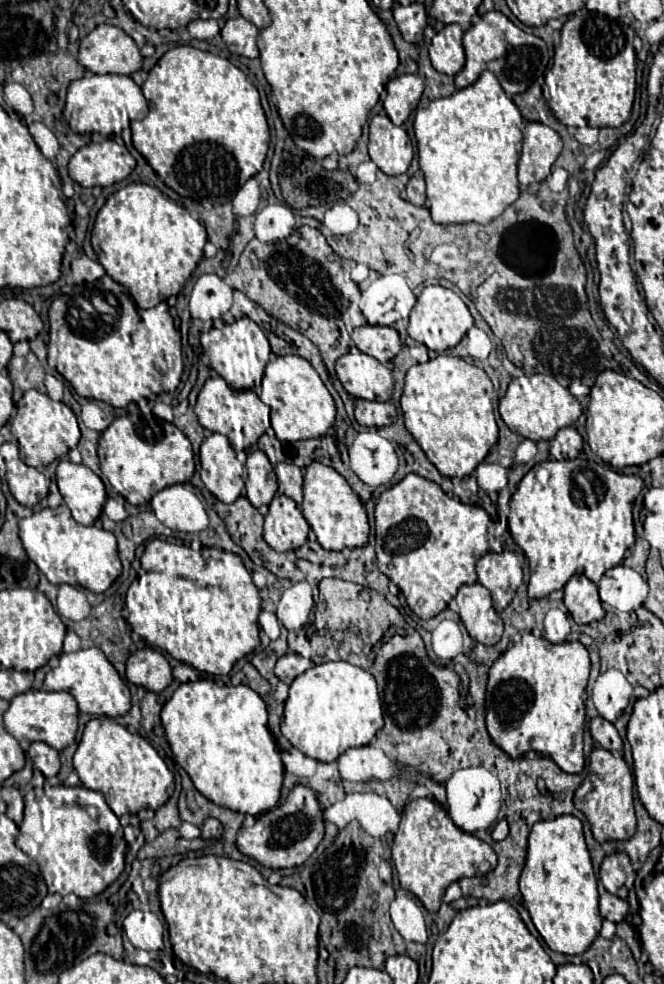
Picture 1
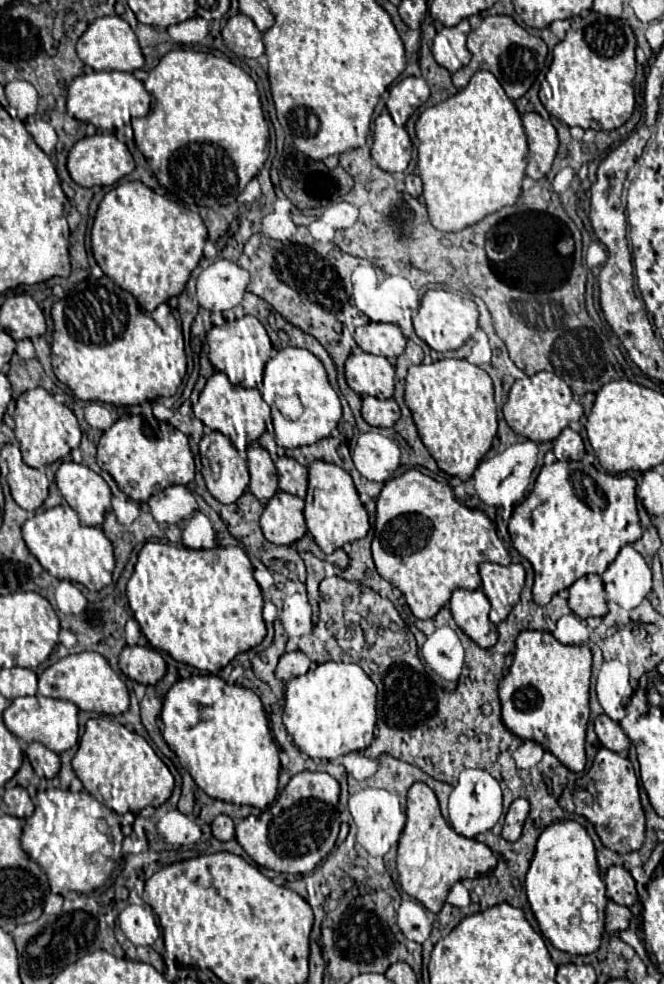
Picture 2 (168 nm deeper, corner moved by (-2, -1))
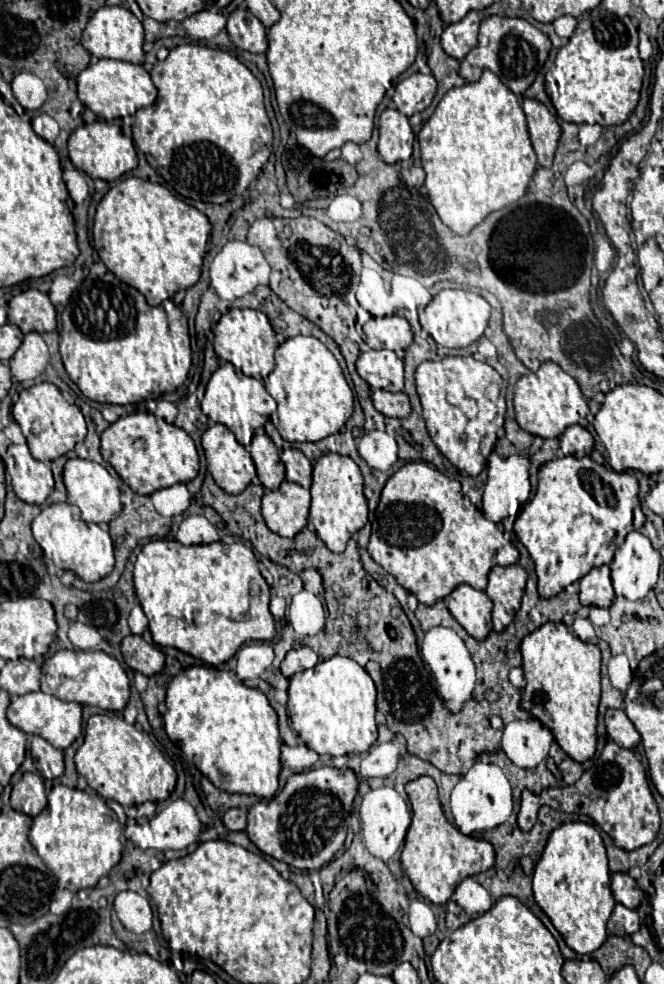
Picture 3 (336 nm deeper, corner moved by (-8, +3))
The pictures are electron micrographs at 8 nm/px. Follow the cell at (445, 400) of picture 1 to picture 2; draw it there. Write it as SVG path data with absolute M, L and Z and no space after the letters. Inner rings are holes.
M455 358L437 360L429 366L417 364L411 366L407 374L405 402L437 466L451 476L469 480L497 434L497 404L493 400L493 382L489 374L467 360Z

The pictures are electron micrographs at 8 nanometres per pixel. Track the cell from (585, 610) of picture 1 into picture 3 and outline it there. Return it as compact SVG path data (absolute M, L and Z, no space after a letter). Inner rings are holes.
M595 566L587 576L579 580L579 600L583 606L609 608L615 592L609 578L609 566Z

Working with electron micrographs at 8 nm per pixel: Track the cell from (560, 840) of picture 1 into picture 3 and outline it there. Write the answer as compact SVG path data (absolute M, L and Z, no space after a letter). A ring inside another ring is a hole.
M563 822L551 832L535 866L533 894L565 944L577 954L595 952L607 938L607 920L615 906L609 884L611 874L607 868L605 846L591 824Z

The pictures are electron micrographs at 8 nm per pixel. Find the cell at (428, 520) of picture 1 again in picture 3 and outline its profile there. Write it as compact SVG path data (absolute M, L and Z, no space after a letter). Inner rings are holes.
M411 461L401 466L385 484L381 502L373 520L369 554L381 564L407 592L415 594L425 606L433 606L437 600L447 598L459 584L469 584L477 590L485 590L487 574L493 566L509 566L519 560L519 552L509 542L500 527L477 510L467 496L461 494L461 484L423 461Z

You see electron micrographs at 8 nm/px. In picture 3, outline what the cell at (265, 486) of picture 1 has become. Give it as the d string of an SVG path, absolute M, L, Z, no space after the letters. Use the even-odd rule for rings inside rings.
M259 428L253 434L253 442L251 442L249 452L255 462L257 476L259 476L261 484L267 490L277 490L281 486L281 482L285 480L285 466L281 464L279 452L263 428Z

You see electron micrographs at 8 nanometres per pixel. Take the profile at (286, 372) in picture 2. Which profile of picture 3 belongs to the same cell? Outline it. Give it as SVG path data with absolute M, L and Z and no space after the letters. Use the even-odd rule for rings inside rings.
M313 336L287 338L275 352L275 370L265 388L277 402L279 434L287 442L317 442L335 434L353 412L353 392L335 356Z

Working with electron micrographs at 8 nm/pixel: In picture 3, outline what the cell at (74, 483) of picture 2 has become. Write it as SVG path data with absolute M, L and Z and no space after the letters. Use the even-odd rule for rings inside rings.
M69 458L63 470L63 480L67 486L67 502L77 504L81 510L81 518L85 522L111 522L121 512L121 500L119 500L119 486L113 480L113 476L97 462L93 460L81 460L81 458Z

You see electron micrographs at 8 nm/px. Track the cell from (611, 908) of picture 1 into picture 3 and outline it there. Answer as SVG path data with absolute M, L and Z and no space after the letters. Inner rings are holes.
M617 904L607 922L607 928L611 934L633 934L639 930L639 916L635 910Z

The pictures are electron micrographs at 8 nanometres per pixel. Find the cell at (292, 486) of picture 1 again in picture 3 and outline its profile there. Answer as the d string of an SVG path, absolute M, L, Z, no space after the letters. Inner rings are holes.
M285 448L281 460L287 468L287 480L303 488L311 488L311 460L297 448Z

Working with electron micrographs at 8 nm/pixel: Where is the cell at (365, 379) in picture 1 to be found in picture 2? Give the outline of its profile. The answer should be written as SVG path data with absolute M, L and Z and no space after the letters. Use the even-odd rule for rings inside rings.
M367 352L351 354L345 362L347 384L361 396L393 398L395 368L383 356L373 356Z

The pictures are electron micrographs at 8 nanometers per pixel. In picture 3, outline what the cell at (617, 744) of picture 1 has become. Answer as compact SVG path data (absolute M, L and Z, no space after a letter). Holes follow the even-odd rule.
M621 708L605 712L605 726L607 726L607 734L621 748L635 748L641 740L633 722L627 718L627 714Z

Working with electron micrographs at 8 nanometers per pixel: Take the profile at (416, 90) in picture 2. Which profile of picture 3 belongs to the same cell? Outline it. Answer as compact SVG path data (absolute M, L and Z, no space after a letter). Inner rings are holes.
M417 72L397 84L393 102L401 114L413 116L415 112L425 110L433 102L435 88L437 88L437 82L431 74L425 76Z

